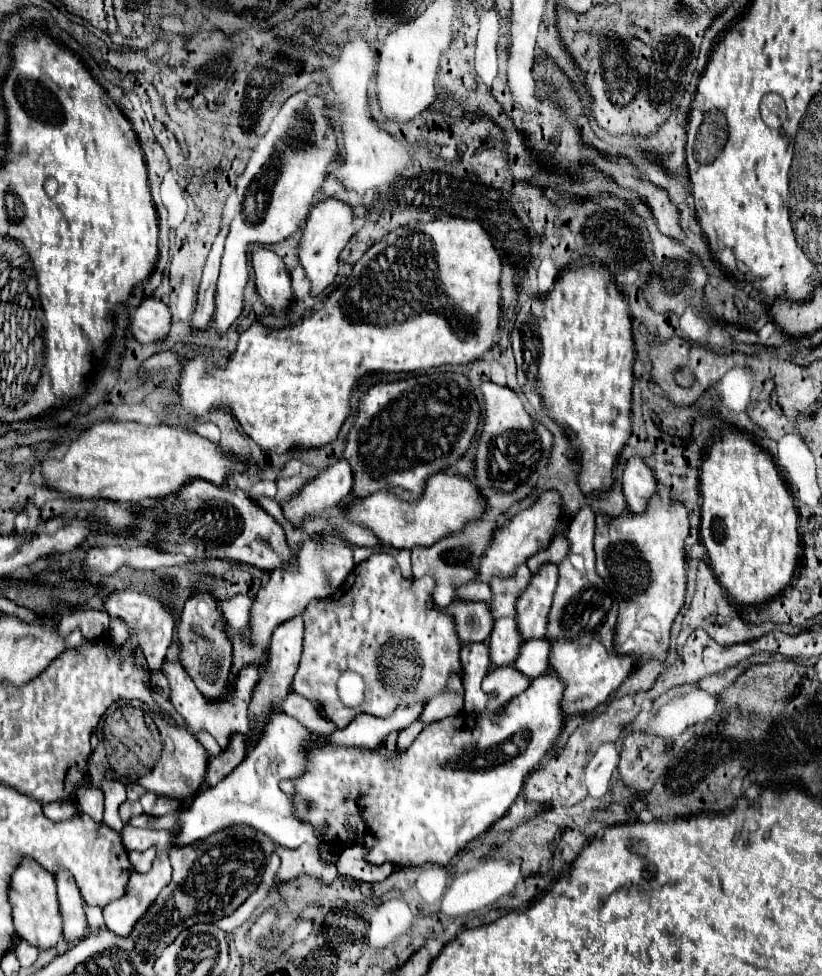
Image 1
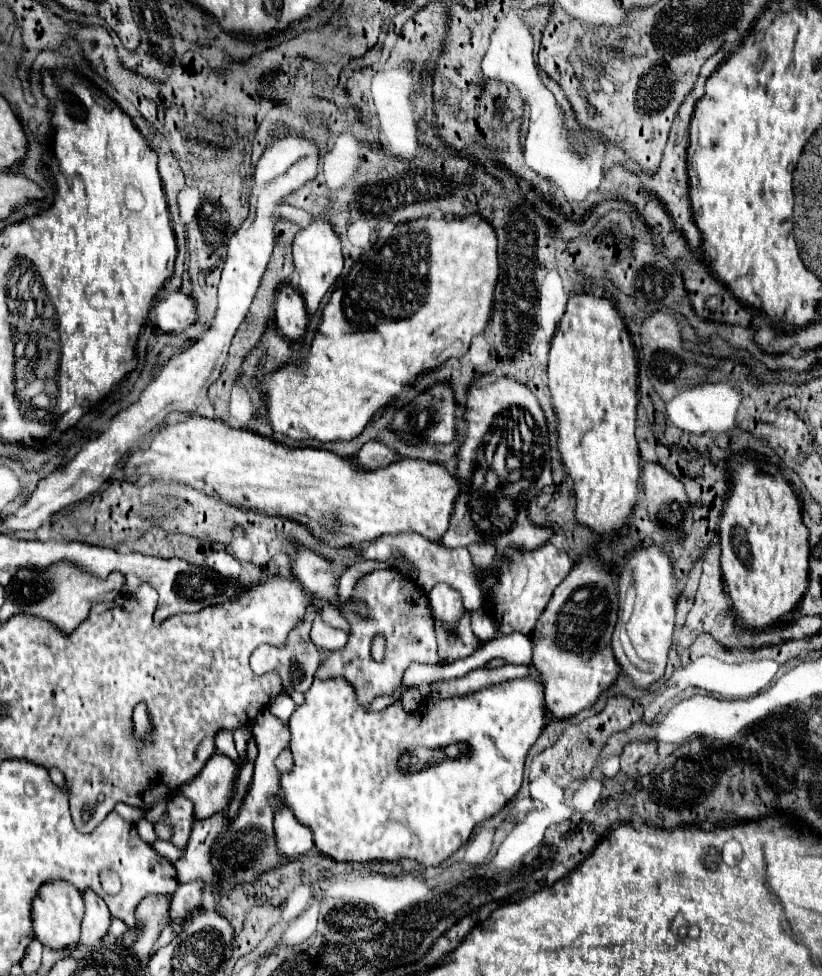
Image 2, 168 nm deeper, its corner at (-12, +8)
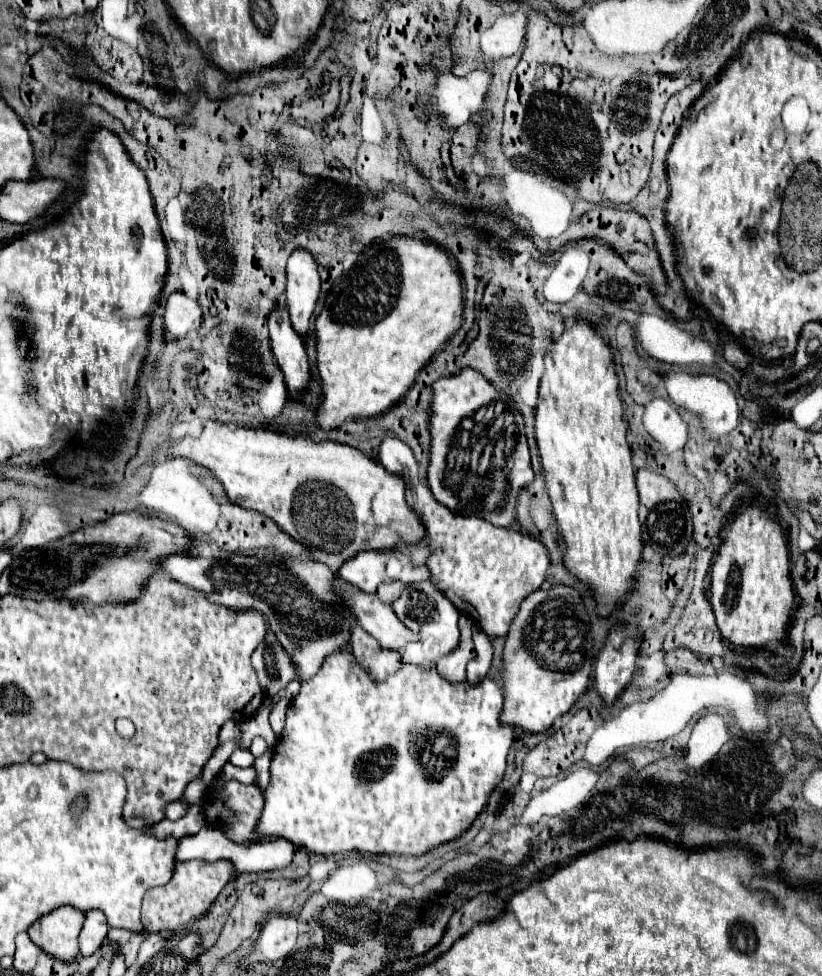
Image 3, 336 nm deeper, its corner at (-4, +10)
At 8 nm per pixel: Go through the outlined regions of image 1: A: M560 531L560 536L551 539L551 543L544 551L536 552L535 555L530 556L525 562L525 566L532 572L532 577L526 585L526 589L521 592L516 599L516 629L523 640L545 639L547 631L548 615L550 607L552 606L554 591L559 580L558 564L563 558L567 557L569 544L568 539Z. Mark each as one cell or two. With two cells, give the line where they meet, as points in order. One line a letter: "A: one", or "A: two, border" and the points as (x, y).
A: two, border (557, 564), (546, 562), (537, 571), (532, 573)

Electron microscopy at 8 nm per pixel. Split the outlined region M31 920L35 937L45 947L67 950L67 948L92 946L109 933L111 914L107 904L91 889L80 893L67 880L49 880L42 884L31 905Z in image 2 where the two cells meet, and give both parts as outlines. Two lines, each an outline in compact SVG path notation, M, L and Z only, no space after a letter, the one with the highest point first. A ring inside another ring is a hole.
M49 880L42 884L31 905L31 920L35 937L45 947L67 950L79 946L84 902L80 891L67 880Z
M86 889L81 894L85 911L81 923L79 946L94 949L92 946L98 940L102 942L109 933L111 914L107 904L93 890Z

